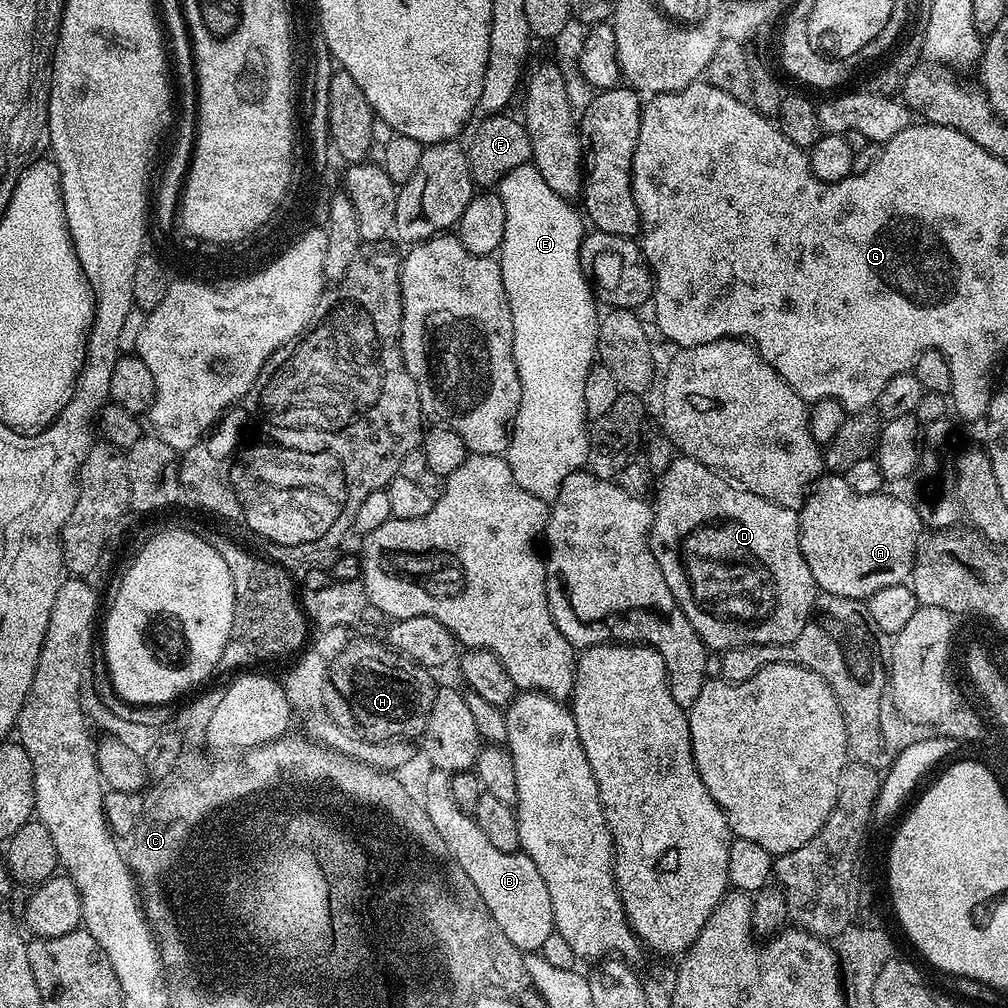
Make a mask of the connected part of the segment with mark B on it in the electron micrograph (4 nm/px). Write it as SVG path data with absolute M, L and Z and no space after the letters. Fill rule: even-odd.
M433 769L422 788L425 808L448 848L449 857L470 877L504 936L523 953L538 952L555 931L553 903L538 866L523 852L503 852L490 842L476 820L457 806L451 794L449 773Z

